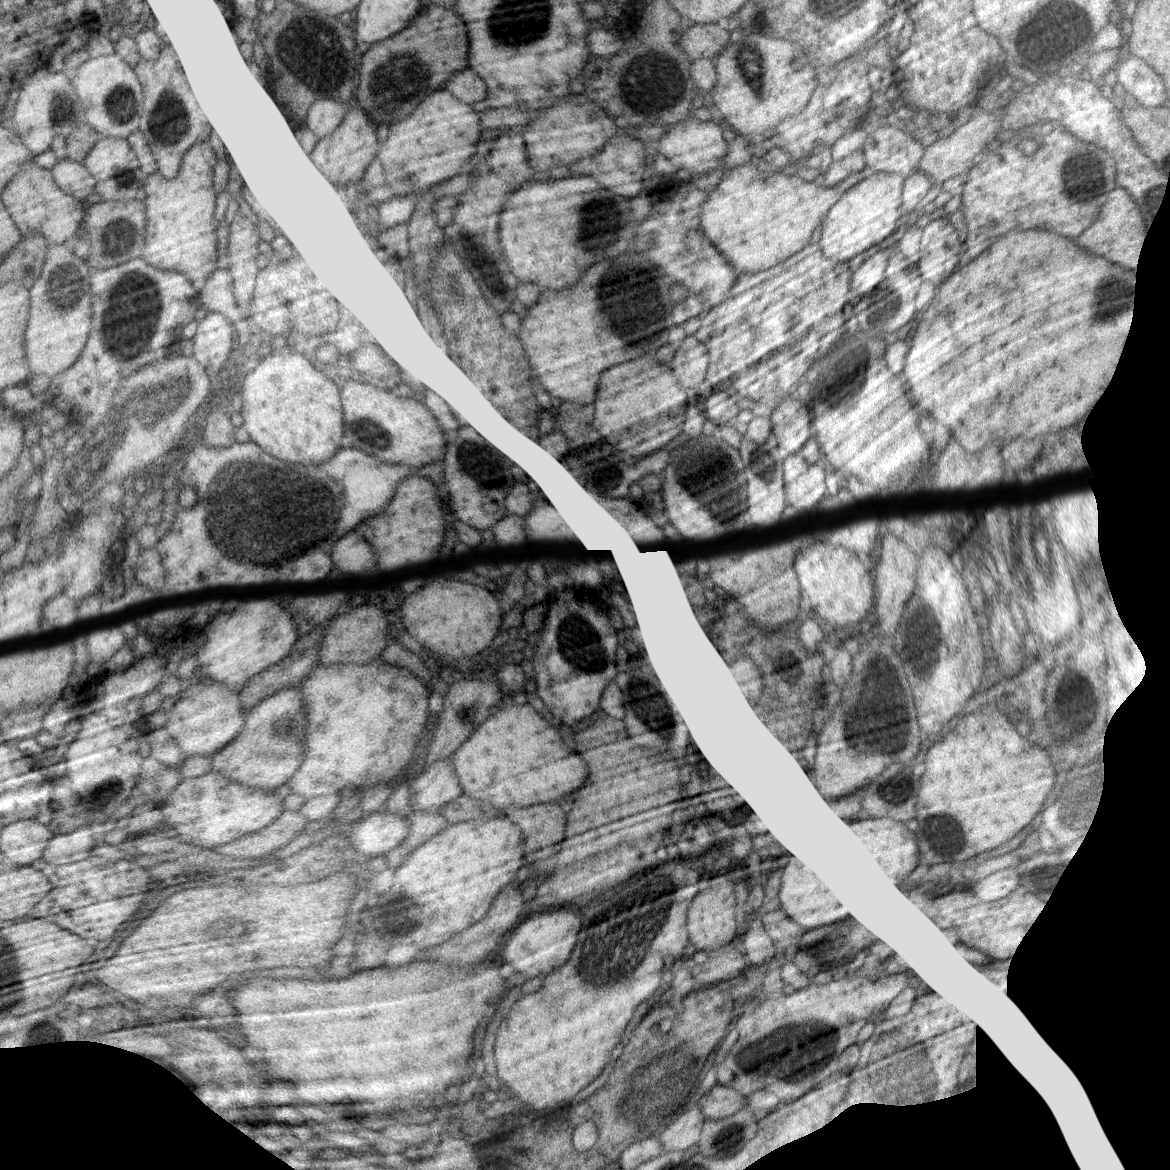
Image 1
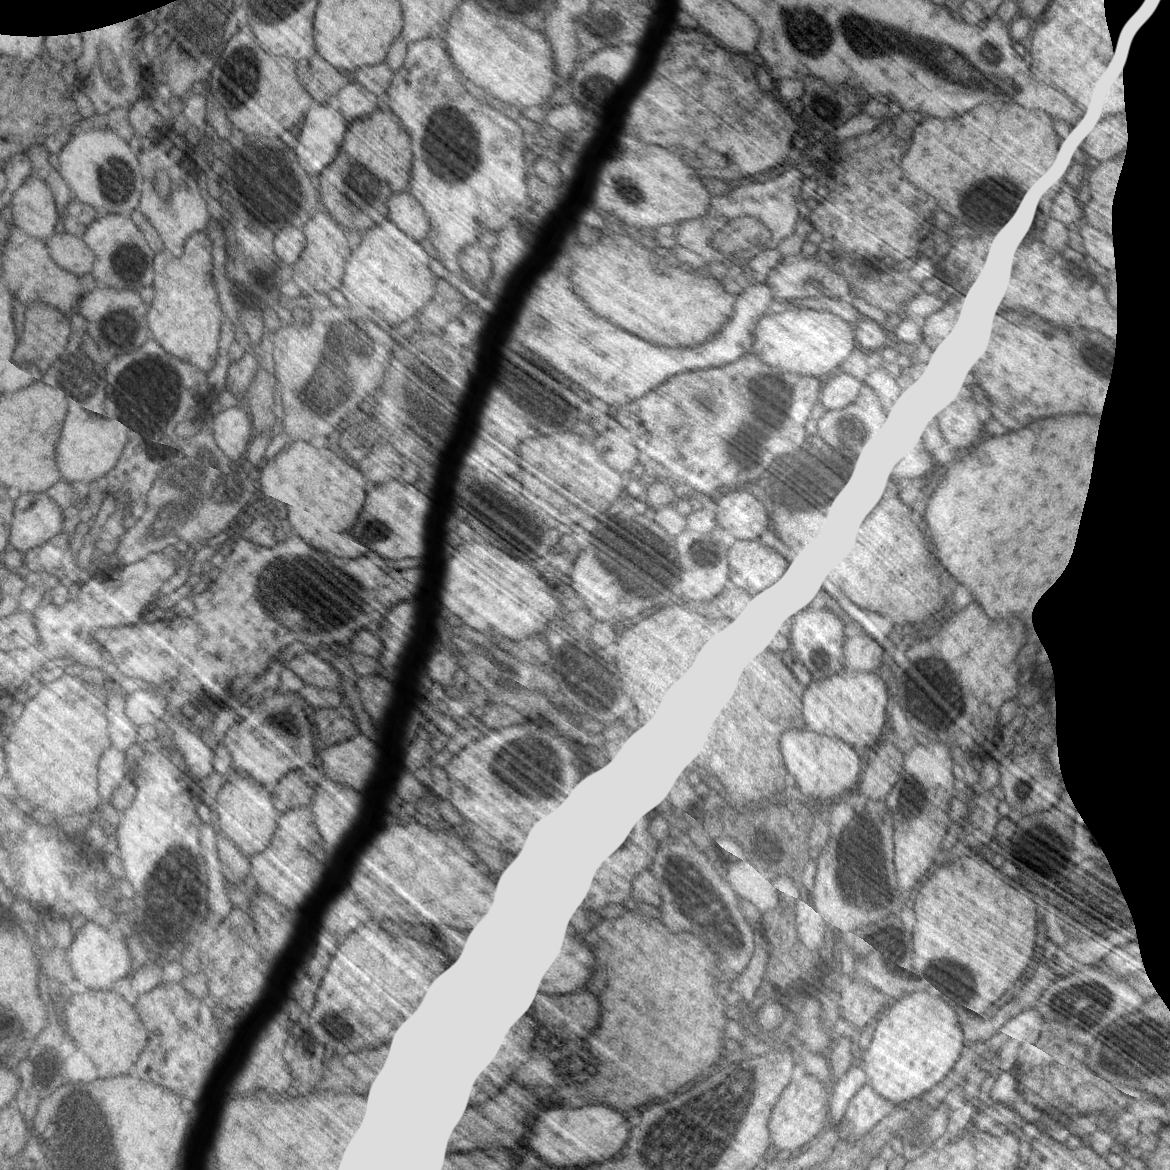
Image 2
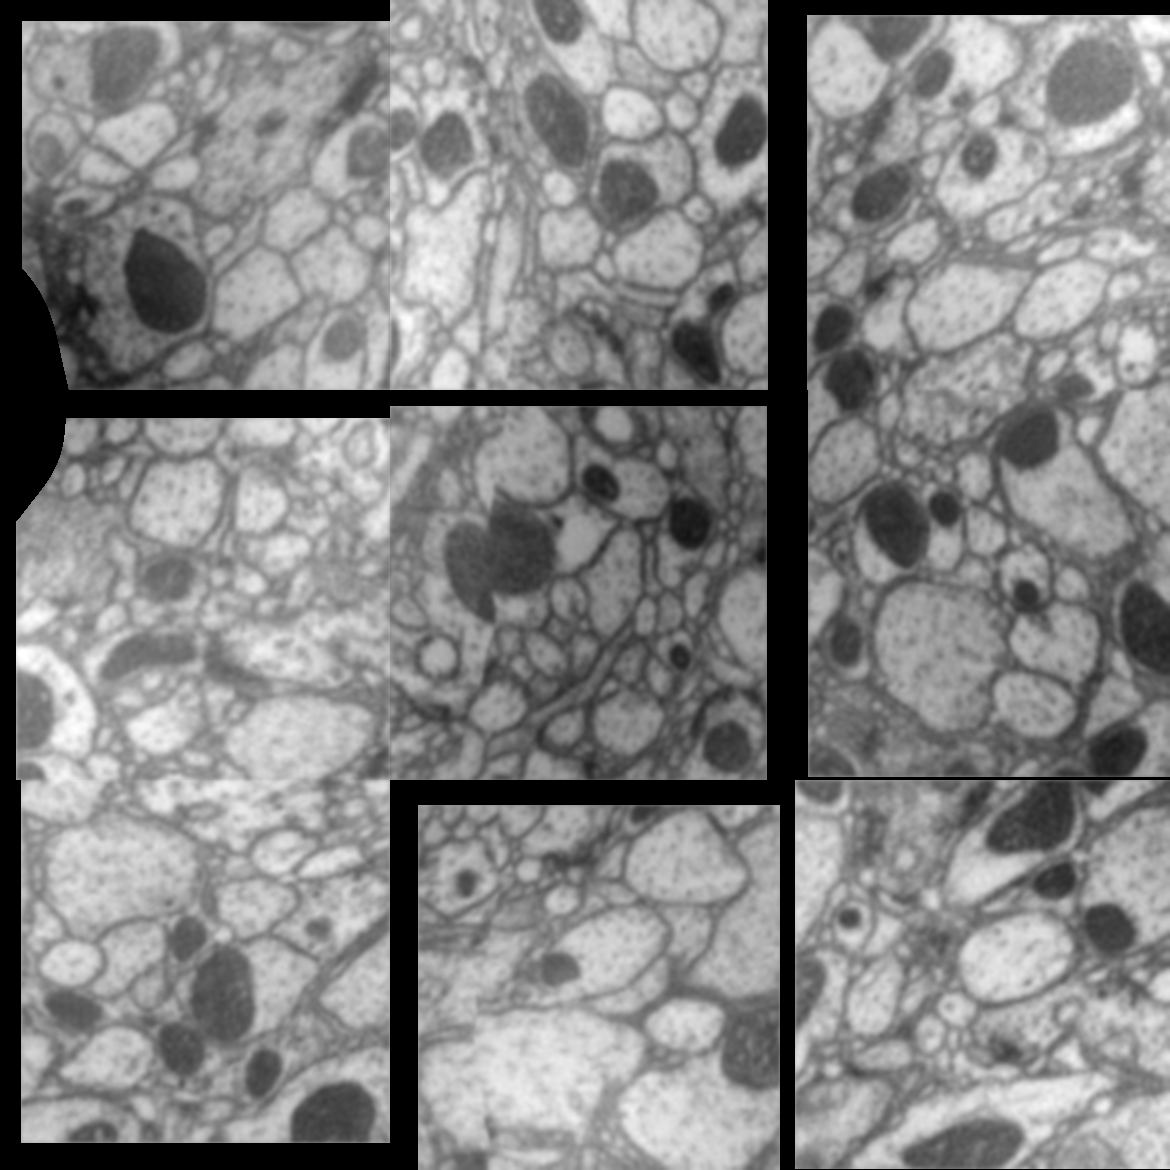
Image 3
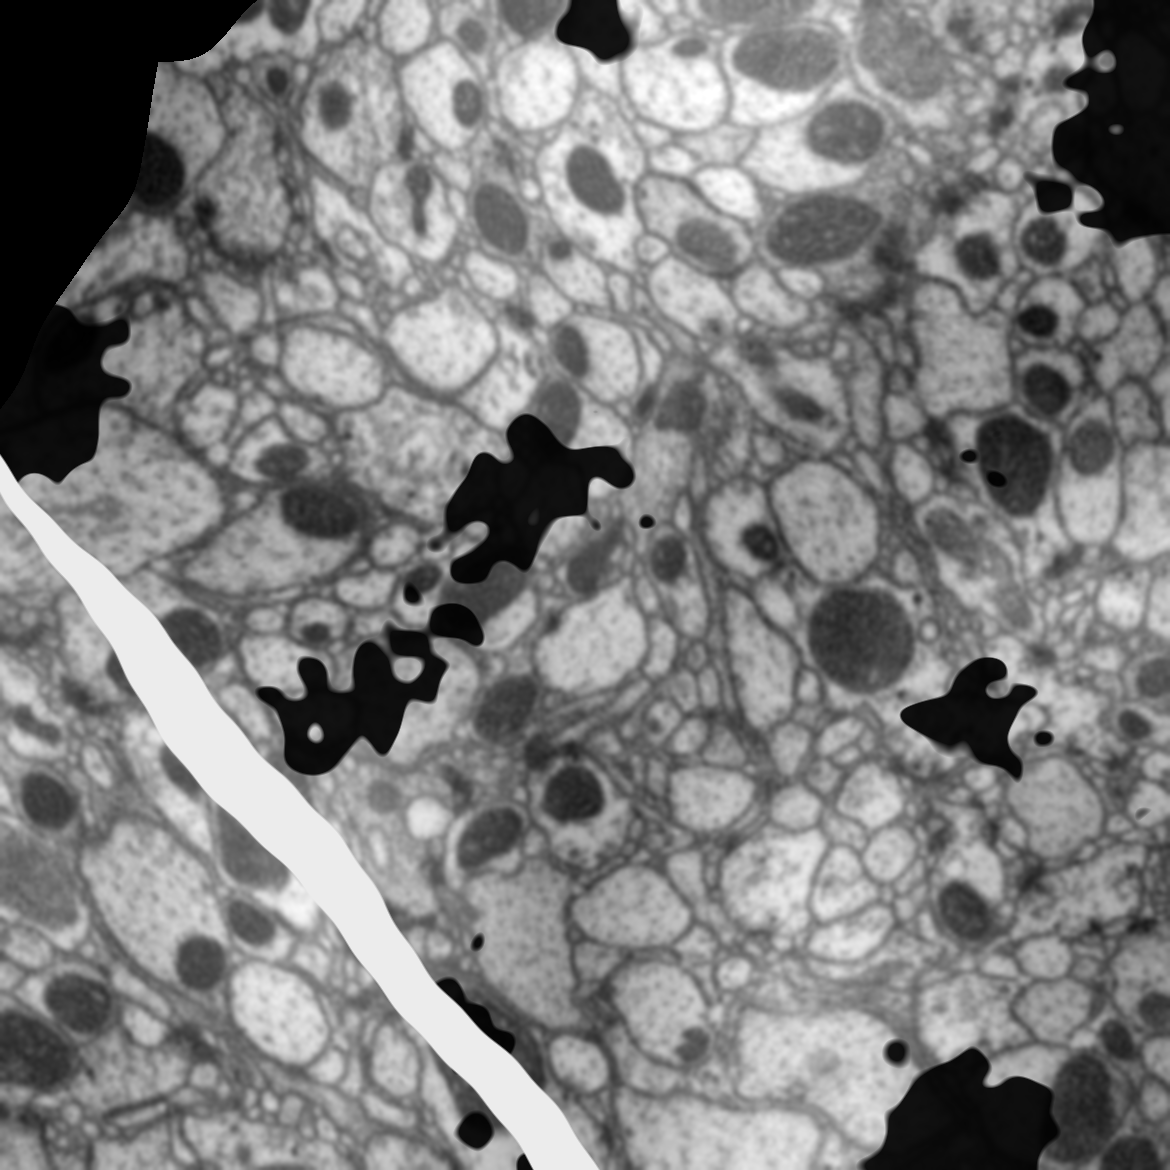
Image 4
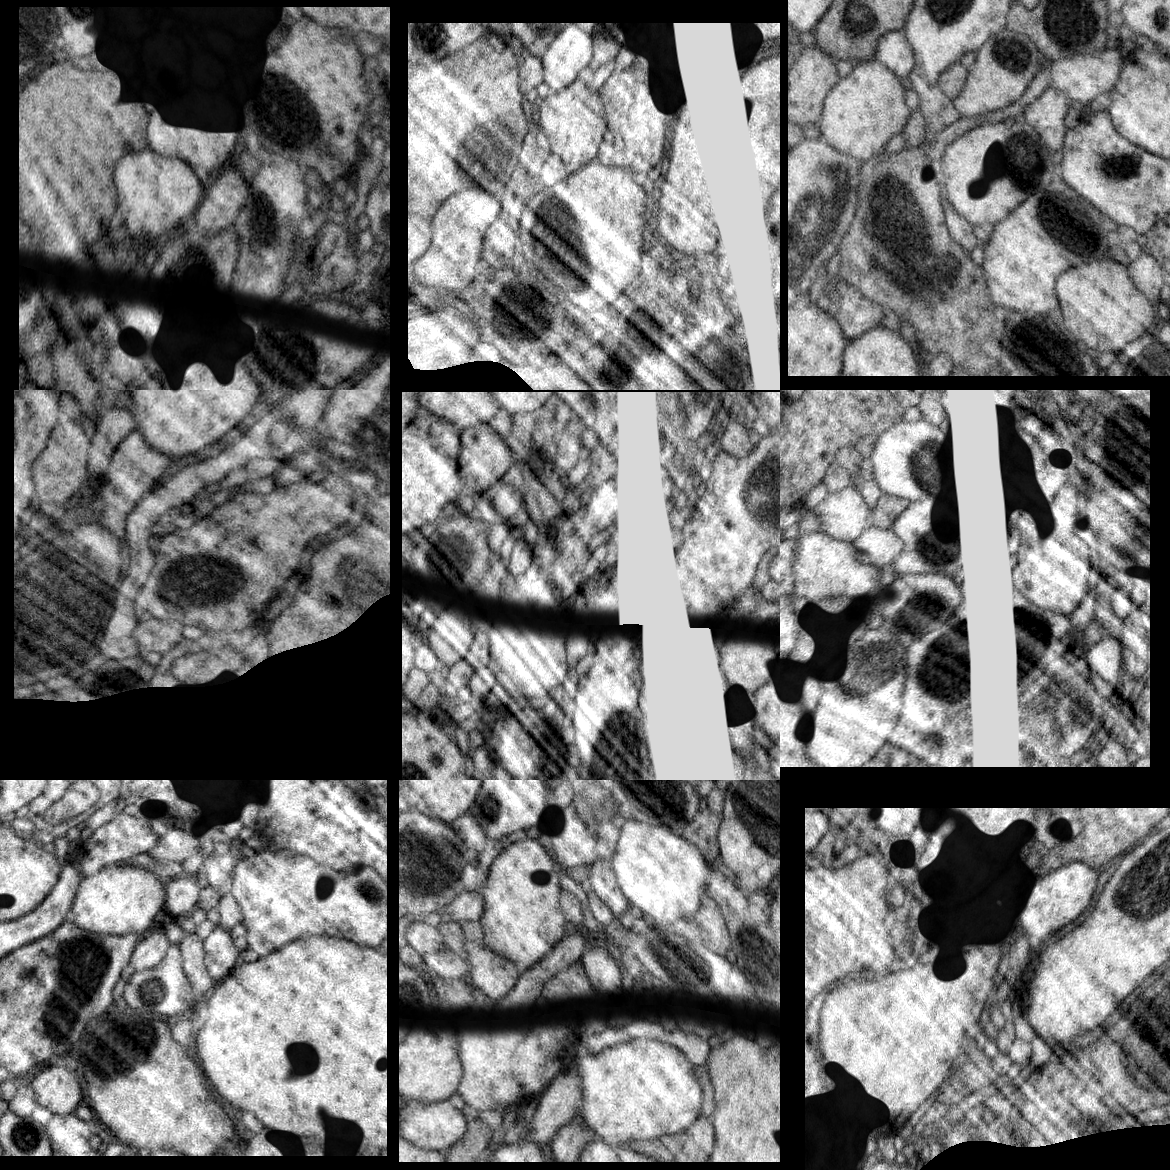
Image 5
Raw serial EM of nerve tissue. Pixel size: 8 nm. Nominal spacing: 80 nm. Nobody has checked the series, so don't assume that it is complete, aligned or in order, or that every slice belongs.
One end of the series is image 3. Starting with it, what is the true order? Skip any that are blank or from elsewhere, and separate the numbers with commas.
3, 1, 4, 2, 5

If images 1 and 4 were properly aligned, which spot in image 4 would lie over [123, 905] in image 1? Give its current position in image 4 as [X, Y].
[924, 1028]

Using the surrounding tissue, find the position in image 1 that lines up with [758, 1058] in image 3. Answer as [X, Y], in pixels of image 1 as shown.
[611, 955]

